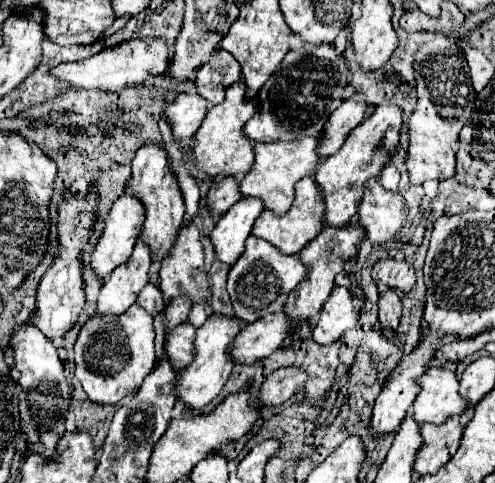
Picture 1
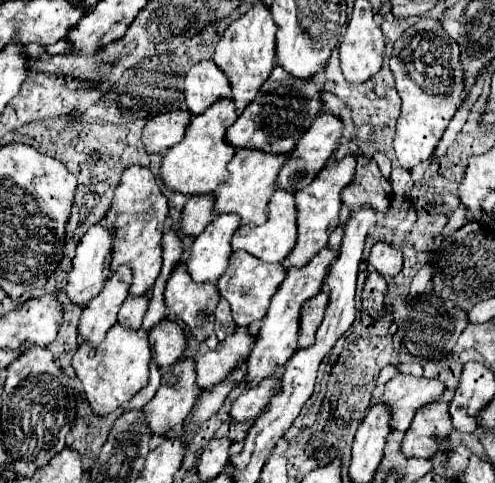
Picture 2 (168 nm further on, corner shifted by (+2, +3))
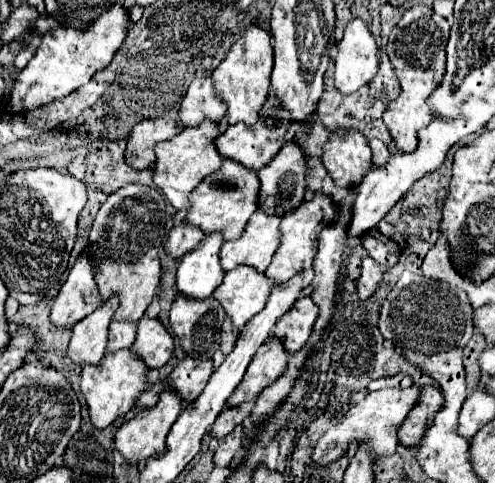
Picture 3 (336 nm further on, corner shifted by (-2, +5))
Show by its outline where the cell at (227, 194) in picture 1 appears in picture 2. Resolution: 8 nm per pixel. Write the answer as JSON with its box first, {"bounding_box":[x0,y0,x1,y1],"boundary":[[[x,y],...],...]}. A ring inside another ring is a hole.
{"bounding_box":[178,195,212,237],"boundary":[[[212,195],[190,197],[182,209],[178,231],[188,237],[198,237],[212,219]]]}

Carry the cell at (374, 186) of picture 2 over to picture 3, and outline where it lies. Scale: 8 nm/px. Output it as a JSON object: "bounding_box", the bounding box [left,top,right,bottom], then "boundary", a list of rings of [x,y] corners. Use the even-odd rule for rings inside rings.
{"bounding_box":[324,131,374,189],"boundary":[[[336,131],[324,147],[324,167],[336,187],[354,189],[360,179],[374,167],[372,149],[360,131]],[[346,137],[346,139],[342,139]]]}

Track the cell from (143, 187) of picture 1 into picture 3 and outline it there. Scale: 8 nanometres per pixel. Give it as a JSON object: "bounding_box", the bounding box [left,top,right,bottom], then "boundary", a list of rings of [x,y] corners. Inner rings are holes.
{"bounding_box":[86,183,166,321],"boundary":[[[140,183],[124,185],[122,189],[112,193],[100,207],[90,231],[86,253],[96,265],[96,283],[102,299],[120,293],[120,307],[114,315],[116,321],[138,321],[156,295],[162,275],[158,253],[166,235],[164,225],[166,199],[164,193],[156,187],[146,187]]]}

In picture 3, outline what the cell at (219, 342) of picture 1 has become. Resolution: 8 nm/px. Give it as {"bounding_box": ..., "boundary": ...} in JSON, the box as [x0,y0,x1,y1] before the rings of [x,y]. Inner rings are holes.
{"bounding_box":[116,389,184,463],"boundary":[[[168,389],[168,391],[160,393],[160,399],[154,407],[140,411],[130,421],[124,421],[120,425],[120,429],[116,431],[116,447],[124,455],[124,459],[130,463],[130,461],[142,461],[142,459],[152,457],[154,453],[160,453],[166,443],[168,427],[172,427],[172,423],[178,419],[182,409],[184,409],[184,401],[178,397],[178,393],[174,389]]]}

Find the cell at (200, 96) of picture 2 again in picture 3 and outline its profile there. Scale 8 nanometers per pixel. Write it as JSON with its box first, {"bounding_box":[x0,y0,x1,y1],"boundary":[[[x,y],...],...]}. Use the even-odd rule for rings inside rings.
{"bounding_box":[180,77,226,127],"boundary":[[[198,77],[190,83],[186,97],[180,105],[180,121],[186,127],[196,127],[202,119],[220,121],[226,115],[224,103],[216,99],[216,89],[212,77]]]}

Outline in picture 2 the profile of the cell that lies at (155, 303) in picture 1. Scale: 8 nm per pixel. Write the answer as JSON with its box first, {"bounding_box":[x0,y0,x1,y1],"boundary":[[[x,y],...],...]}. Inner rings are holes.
{"bounding_box":[118,297,148,331],"boundary":[[[128,297],[118,311],[118,323],[138,331],[142,327],[142,317],[146,313],[146,307],[148,307],[148,297]]]}

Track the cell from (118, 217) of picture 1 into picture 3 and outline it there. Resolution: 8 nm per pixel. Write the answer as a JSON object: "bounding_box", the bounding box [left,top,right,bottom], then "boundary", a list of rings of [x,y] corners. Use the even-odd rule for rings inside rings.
{"bounding_box":[50,253,102,327],"boundary":[[[82,253],[54,299],[50,313],[54,325],[72,327],[102,305],[94,273],[96,267],[92,267],[92,259],[88,259],[88,253]]]}

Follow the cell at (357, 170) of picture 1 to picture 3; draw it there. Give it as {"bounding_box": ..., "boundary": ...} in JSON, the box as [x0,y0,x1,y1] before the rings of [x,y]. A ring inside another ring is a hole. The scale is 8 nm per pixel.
{"bounding_box":[266,191,336,283],"boundary":[[[316,191],[310,201],[302,201],[300,207],[292,209],[290,213],[286,213],[282,223],[280,223],[282,241],[280,241],[280,247],[278,247],[270,267],[266,269],[266,275],[270,279],[274,279],[276,283],[284,283],[284,281],[292,279],[292,275],[298,275],[304,269],[312,267],[312,261],[314,261],[314,255],[316,255],[316,247],[318,247],[318,237],[320,237],[322,229],[332,225],[334,217],[336,217],[336,203],[332,201],[330,195],[326,195],[322,191]]]}

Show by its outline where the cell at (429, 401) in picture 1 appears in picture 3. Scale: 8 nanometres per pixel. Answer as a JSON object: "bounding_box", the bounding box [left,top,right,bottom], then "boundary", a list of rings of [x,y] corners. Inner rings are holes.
{"bounding_box":[312,385,420,465],"boundary":[[[412,385],[406,389],[400,387],[386,387],[380,391],[372,391],[366,395],[366,399],[362,399],[360,403],[352,405],[348,409],[348,413],[342,417],[342,421],[338,425],[334,425],[330,431],[326,431],[324,437],[320,437],[320,441],[314,447],[312,459],[318,465],[330,465],[332,461],[336,461],[338,457],[342,457],[352,441],[364,441],[370,447],[370,453],[374,459],[392,455],[398,447],[398,429],[400,423],[404,423],[404,417],[408,417],[408,411],[416,405],[416,397],[420,397],[420,387]]]}

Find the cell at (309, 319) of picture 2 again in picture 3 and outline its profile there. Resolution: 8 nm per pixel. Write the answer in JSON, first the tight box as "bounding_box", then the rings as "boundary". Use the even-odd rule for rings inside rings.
{"bounding_box":[274,295,318,353],"boundary":[[[300,295],[300,299],[296,299],[290,311],[274,327],[274,335],[284,339],[286,351],[296,353],[300,351],[300,347],[304,347],[304,343],[308,341],[308,335],[312,335],[316,315],[318,315],[318,307],[312,301],[312,297]]]}

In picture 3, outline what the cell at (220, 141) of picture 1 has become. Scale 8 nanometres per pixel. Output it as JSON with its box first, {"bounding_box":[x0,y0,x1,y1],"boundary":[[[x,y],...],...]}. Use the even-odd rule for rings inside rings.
{"bounding_box":[154,119,222,211],"boundary":[[[204,119],[198,127],[184,127],[180,135],[170,141],[162,141],[156,145],[156,163],[154,163],[154,183],[162,189],[166,199],[176,207],[176,211],[188,209],[188,195],[208,177],[214,173],[220,163],[222,155],[216,151],[216,137],[222,133],[222,123],[212,123]]]}

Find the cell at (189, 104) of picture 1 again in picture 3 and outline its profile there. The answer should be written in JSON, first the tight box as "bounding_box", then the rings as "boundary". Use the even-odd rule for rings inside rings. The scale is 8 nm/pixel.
{"bounding_box":[126,117,182,169],"boundary":[[[158,117],[158,119],[144,119],[140,121],[130,137],[128,137],[128,149],[126,149],[126,161],[134,165],[136,169],[150,167],[154,159],[154,147],[160,141],[168,141],[180,133],[182,127],[176,119],[170,117]]]}

